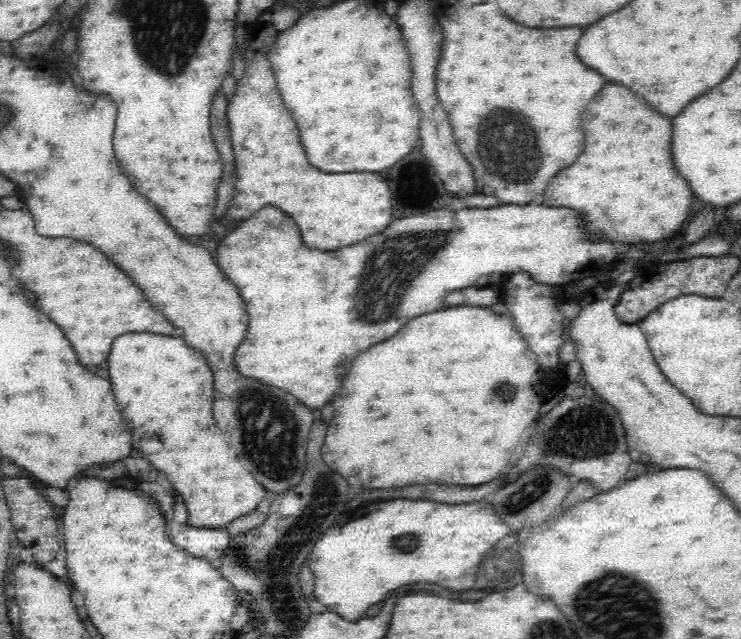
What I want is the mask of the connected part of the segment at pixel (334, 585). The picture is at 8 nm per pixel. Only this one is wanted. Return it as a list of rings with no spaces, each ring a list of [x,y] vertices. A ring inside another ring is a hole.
[[[388,500],[368,506],[364,504],[362,510],[350,514],[344,526],[330,527],[313,546],[307,560],[308,568],[314,574],[314,591],[311,596],[322,602],[328,611],[355,623],[366,616],[368,608],[382,602],[388,592],[410,582],[432,582],[444,588],[468,590],[476,582],[478,562],[490,548],[488,544],[504,538],[510,532],[508,528],[484,502],[462,506],[448,506],[428,500]]]

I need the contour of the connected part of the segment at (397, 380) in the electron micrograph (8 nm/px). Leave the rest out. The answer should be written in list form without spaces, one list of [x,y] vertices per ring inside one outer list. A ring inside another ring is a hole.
[[[456,306],[438,310],[434,314],[424,314],[420,318],[414,318],[408,322],[394,338],[380,342],[366,352],[362,352],[350,372],[344,376],[342,388],[334,396],[334,418],[330,420],[326,442],[322,446],[322,456],[330,468],[334,468],[338,474],[342,474],[350,486],[362,486],[366,490],[380,490],[380,488],[402,488],[402,486],[416,486],[416,484],[458,484],[458,486],[482,486],[494,478],[500,476],[500,472],[510,464],[514,458],[518,444],[526,432],[526,428],[532,424],[532,418],[538,412],[541,405],[542,390],[536,390],[540,370],[536,353],[526,346],[524,337],[516,330],[516,327],[508,318],[496,316],[492,310],[486,308],[472,308],[472,306]]]

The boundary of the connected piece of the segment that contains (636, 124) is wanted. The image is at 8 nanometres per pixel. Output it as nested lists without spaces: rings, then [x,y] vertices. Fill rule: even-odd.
[[[606,84],[584,108],[582,126],[586,150],[548,184],[544,205],[580,210],[588,230],[606,234],[614,242],[660,240],[692,214],[692,190],[672,170],[670,118],[656,114],[644,98],[632,94],[626,86]]]

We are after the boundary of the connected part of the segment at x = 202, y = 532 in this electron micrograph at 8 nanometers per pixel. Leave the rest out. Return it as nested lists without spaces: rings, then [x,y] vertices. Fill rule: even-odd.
[[[174,496],[174,516],[170,520],[170,537],[194,557],[216,558],[231,546],[232,537],[226,528],[195,529],[188,525],[188,508],[180,496]]]

